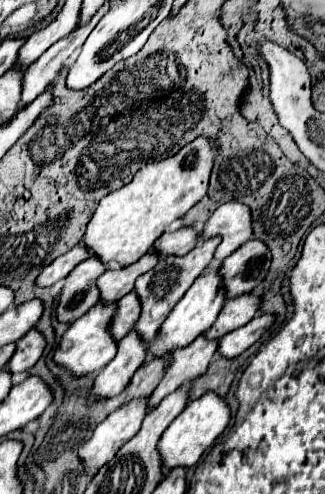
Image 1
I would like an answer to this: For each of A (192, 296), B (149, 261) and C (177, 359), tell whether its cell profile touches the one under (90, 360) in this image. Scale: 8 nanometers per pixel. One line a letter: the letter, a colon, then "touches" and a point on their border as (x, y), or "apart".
A: apart
B: touches (107, 303)
C: apart

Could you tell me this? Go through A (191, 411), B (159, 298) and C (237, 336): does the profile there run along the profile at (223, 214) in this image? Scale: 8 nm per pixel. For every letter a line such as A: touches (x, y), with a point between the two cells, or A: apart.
A: apart
B: touches (216, 246)
C: apart

